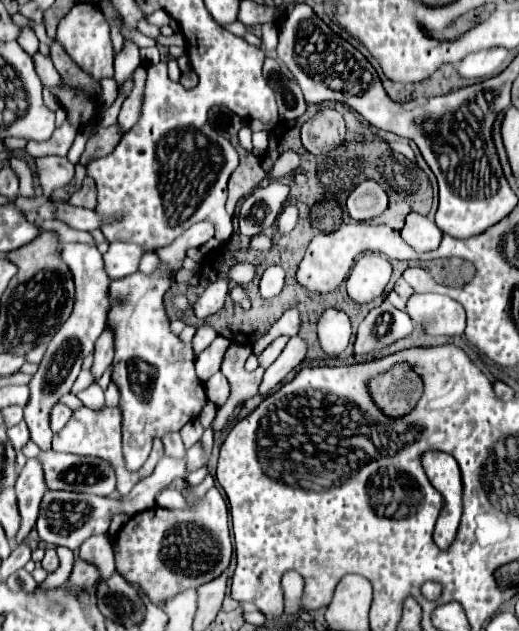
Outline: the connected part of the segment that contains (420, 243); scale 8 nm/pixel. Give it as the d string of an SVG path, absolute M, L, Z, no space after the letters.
M419 213L407 215L407 221L405 221L405 227L401 229L401 235L419 253L437 249L441 243L441 237L443 237L443 233L435 225L435 221L425 215L419 215Z

